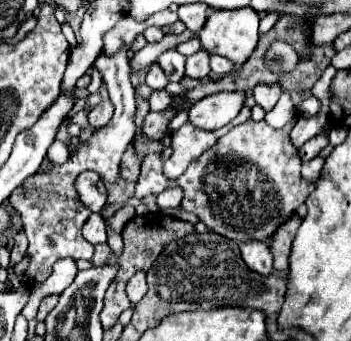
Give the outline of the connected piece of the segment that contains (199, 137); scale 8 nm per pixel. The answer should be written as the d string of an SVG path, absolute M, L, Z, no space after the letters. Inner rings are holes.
M244 107L236 119L232 119L224 129L216 129L216 131L204 131L194 127L192 123L184 123L180 129L172 131L172 149L174 153L170 155L170 159L164 163L164 175L168 179L176 179L180 177L188 165L198 159L204 151L208 151L222 135L226 135L232 127L244 123L250 119L250 109Z

